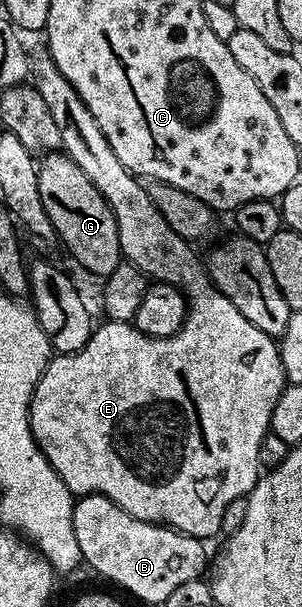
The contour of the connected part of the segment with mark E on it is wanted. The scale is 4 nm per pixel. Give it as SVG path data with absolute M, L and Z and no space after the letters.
M41 56L34 62L34 85L36 90L46 100L46 108L54 116L54 121L58 123L58 133L62 135L62 150L69 158L86 172L90 184L102 192L106 204L114 212L114 220L118 224L118 236L120 237L120 252L127 261L133 262L143 274L147 274L149 279L157 282L169 282L178 287L188 300L188 315L182 324L182 328L174 336L169 338L145 338L139 332L132 334L100 334L93 332L90 340L81 350L73 354L56 354L48 359L48 367L42 372L38 384L32 393L32 406L28 409L28 419L32 425L32 435L39 446L40 451L50 460L54 472L62 476L66 488L74 496L83 496L86 494L101 494L110 499L122 512L130 512L138 520L146 520L171 526L173 530L181 530L184 534L189 534L191 538L209 540L215 534L221 533L220 525L222 524L222 512L226 512L226 504L231 504L234 500L243 498L256 487L256 482L262 476L262 467L260 465L260 449L262 448L262 436L270 433L271 413L274 412L275 405L278 404L279 396L286 387L284 369L280 359L280 348L275 337L267 335L246 320L242 313L234 308L230 299L223 295L218 287L212 282L209 271L206 269L203 261L196 259L196 254L191 250L189 239L178 236L170 224L158 212L158 208L152 202L152 195L146 189L145 183L137 175L131 173L118 156L114 156L114 148L102 136L102 128L98 128L98 120L90 116L90 108L82 104L82 96L74 92L70 80L58 72L58 68L53 64L51 58Z

